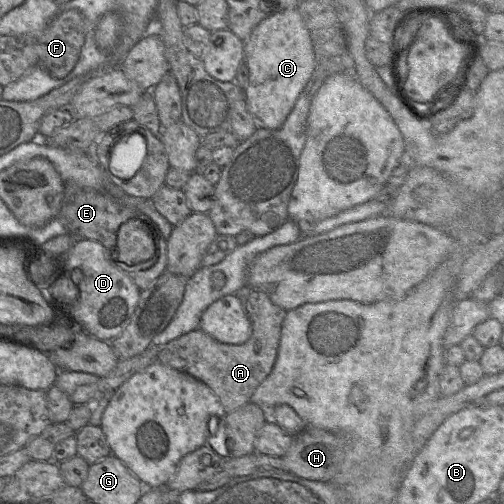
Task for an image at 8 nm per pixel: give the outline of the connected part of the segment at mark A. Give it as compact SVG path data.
M249 285L235 293L252 324L251 337L243 344L224 344L201 329L188 332L157 351L157 361L206 384L218 396L226 413L251 402L259 385L272 372L278 355L282 323L287 311L275 305L262 291Z

